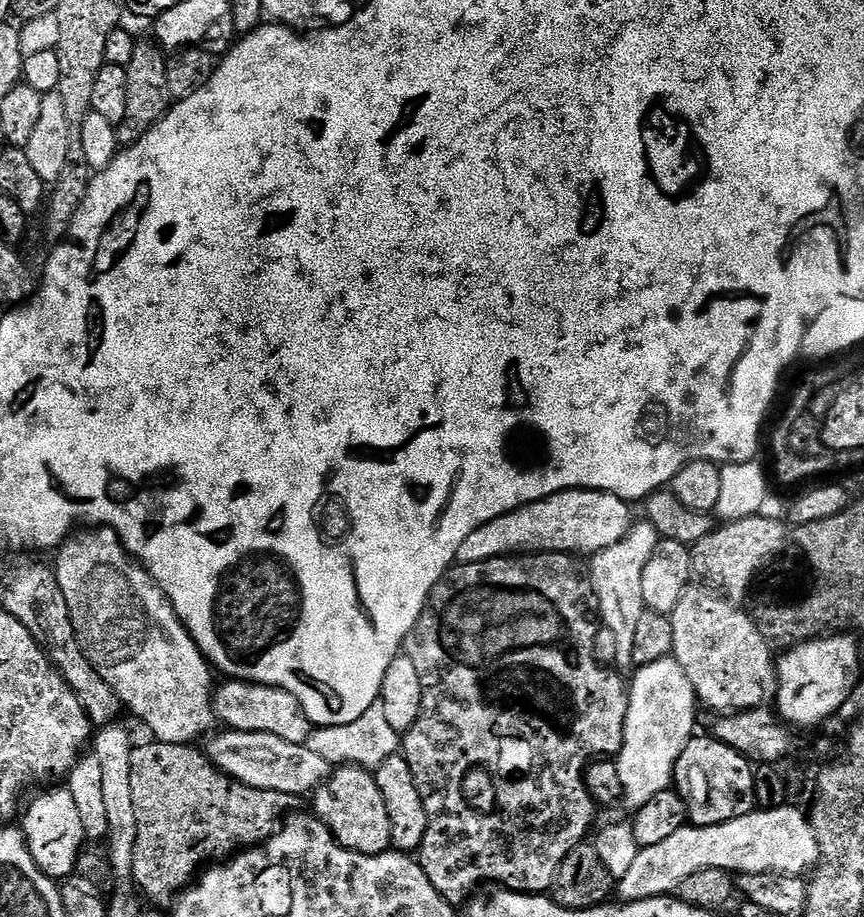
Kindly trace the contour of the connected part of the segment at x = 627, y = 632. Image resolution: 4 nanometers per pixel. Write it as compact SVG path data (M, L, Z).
M636 522L622 538L622 542L614 542L614 546L591 557L592 584L596 588L596 596L600 599L602 624L603 627L614 630L618 638L618 656L615 661L617 665L633 663L638 622L646 611L642 594L643 575L646 574L646 564L650 562L661 539L660 531L655 525L649 522Z

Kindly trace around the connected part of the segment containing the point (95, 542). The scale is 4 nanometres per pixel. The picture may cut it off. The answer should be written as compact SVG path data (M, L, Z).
M96 526L85 536L79 534L73 535L64 541L55 553L56 564L54 563L54 571L58 578L58 586L62 586L62 594L66 594L66 606L70 606L70 618L74 622L74 630L78 634L78 642L80 648L86 654L86 658L90 658L90 662L98 670L98 674L111 688L118 694L121 705L125 709L128 708L153 732L155 739L162 744L186 744L196 742L203 732L211 733L213 731L212 723L218 720L218 712L214 707L214 684L212 688L213 669L210 667L207 658L200 652L200 647L196 645L195 638L189 634L188 627L180 621L180 616L176 612L176 608L168 600L168 596L164 593L160 583L157 582L144 568L136 557L128 552L127 548L120 541L120 535L109 526Z

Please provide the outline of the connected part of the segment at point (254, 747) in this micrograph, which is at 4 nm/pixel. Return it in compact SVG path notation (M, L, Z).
M217 731L211 737L213 740L206 747L206 754L216 767L221 768L237 783L262 790L278 790L280 794L303 798L319 788L321 782L327 780L334 771L333 765L322 758L322 754L310 750L307 744L286 742L286 738L278 738L278 734L223 731Z

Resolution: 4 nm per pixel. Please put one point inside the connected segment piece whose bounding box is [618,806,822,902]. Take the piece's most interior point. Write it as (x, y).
(772, 839)

